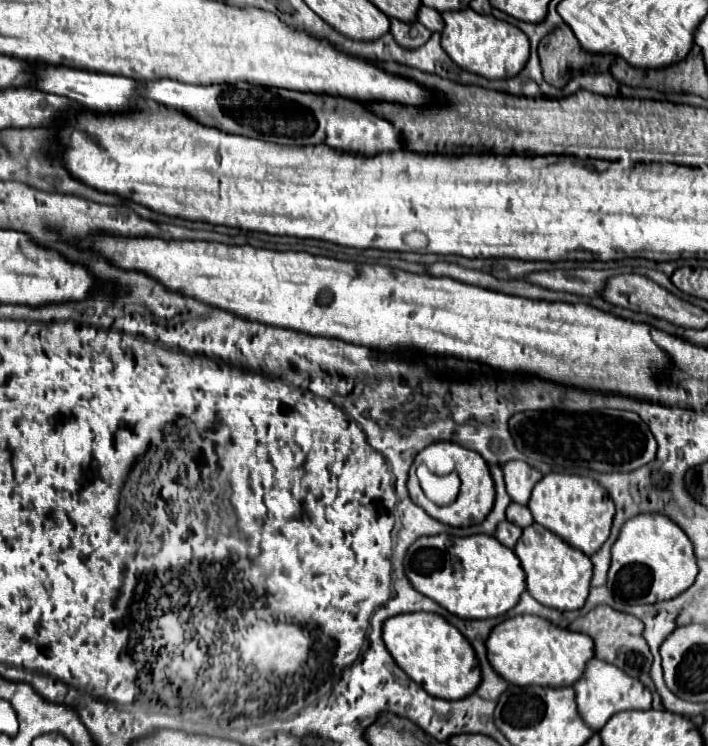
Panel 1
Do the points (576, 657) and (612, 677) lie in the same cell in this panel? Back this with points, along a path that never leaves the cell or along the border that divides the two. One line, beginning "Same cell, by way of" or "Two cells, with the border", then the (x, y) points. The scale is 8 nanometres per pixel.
Two cells, with the border (572, 687), (572, 685), (575, 682), (577, 682), (577, 680), (579, 680), (579, 678), (583, 675), (587, 662), (594, 657)

